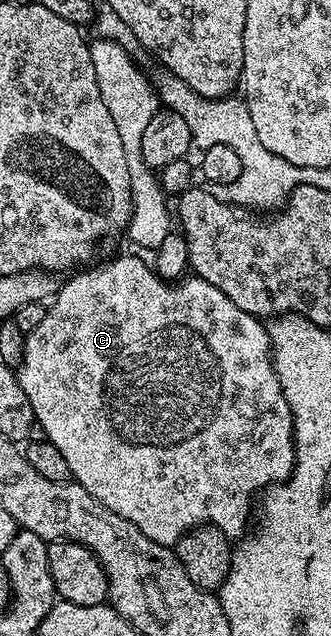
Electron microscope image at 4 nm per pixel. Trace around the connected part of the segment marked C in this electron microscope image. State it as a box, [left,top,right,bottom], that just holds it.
[16,255,297,548]

